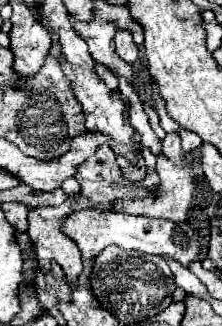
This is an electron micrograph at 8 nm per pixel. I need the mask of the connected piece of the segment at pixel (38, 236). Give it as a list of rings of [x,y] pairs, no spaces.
[[[70,201],[62,207],[34,207],[28,213],[28,235],[34,241],[36,259],[44,273],[50,271],[50,261],[54,259],[58,265],[62,265],[66,277],[70,283],[76,281],[76,277],[82,273],[82,259],[80,251],[62,231],[60,221],[64,215],[72,211]]]

